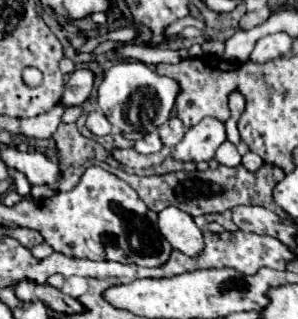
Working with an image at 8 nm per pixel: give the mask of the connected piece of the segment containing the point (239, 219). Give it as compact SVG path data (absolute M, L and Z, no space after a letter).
M236 205L236 207L232 207L230 213L232 213L232 221L242 231L278 237L280 219L278 219L276 213L268 211L266 207L258 207L258 205Z

